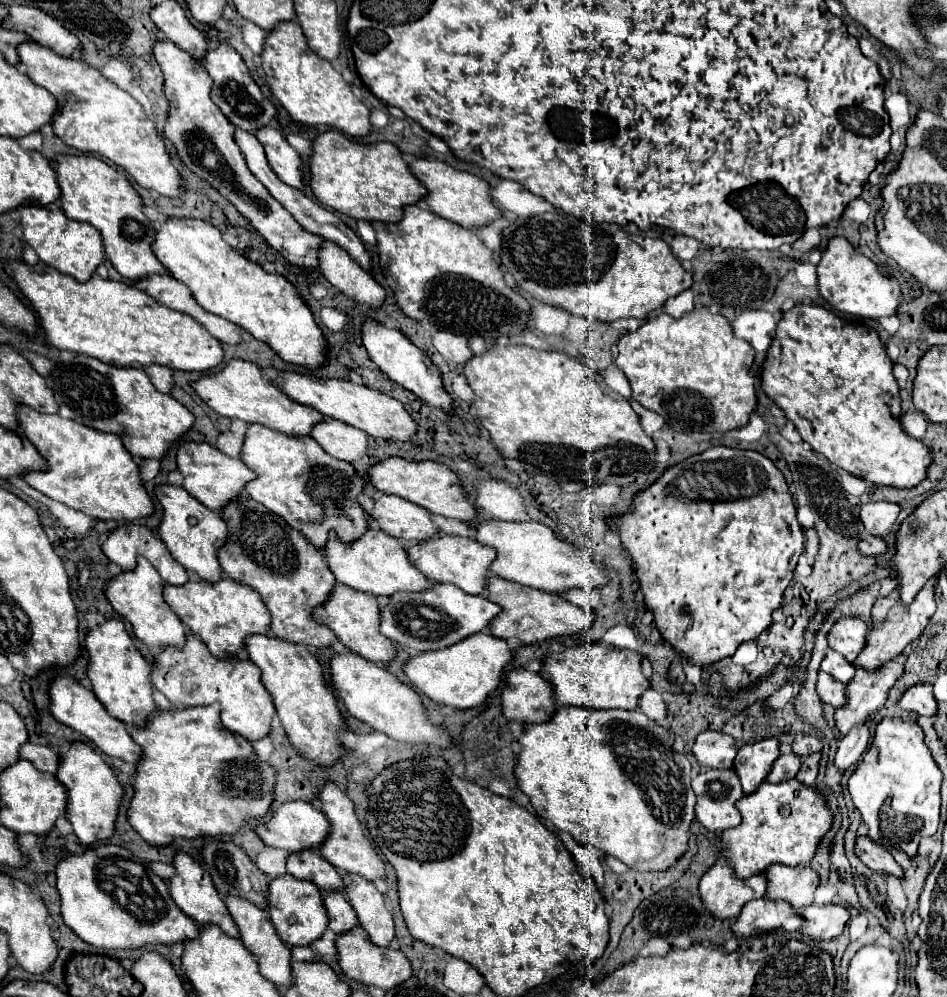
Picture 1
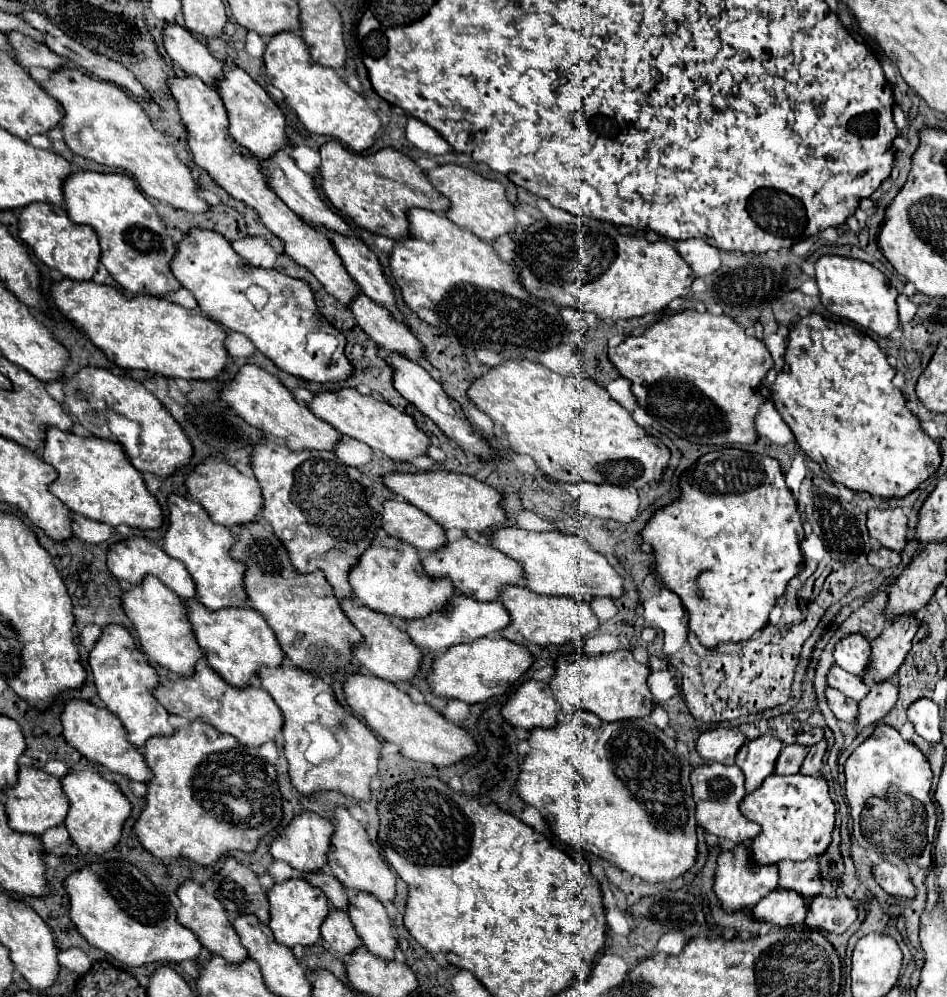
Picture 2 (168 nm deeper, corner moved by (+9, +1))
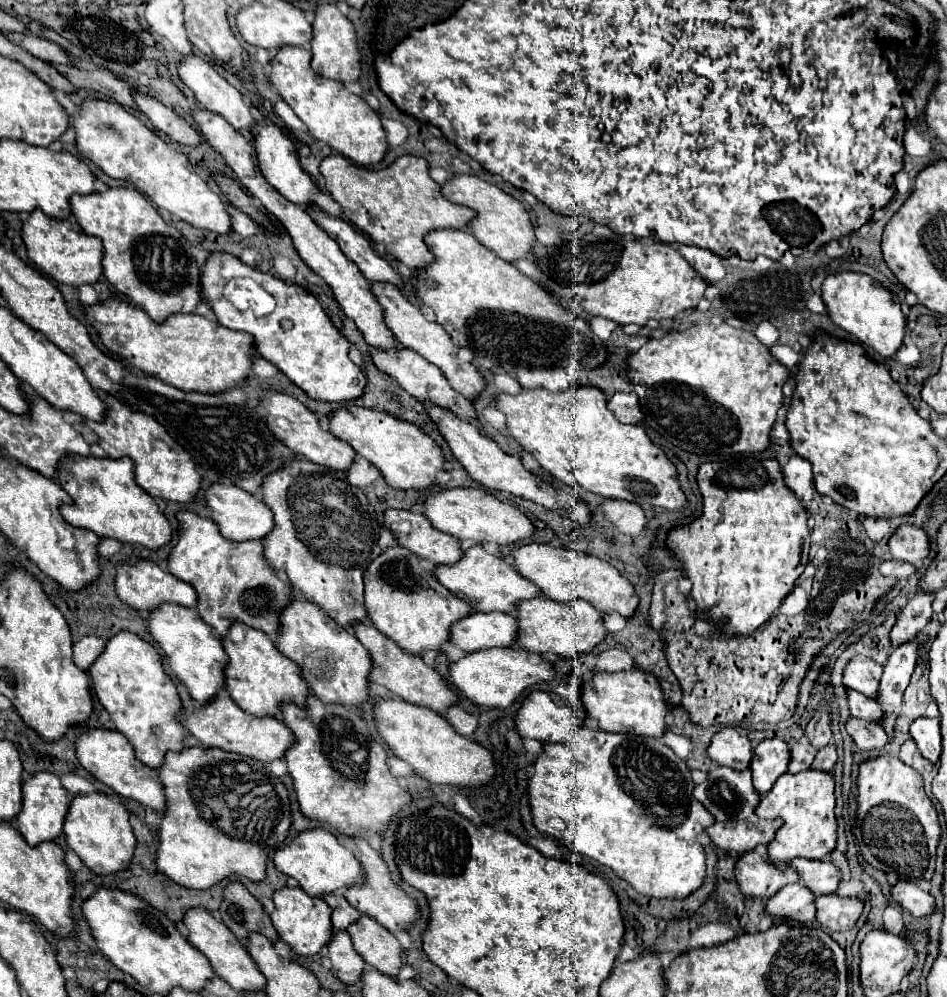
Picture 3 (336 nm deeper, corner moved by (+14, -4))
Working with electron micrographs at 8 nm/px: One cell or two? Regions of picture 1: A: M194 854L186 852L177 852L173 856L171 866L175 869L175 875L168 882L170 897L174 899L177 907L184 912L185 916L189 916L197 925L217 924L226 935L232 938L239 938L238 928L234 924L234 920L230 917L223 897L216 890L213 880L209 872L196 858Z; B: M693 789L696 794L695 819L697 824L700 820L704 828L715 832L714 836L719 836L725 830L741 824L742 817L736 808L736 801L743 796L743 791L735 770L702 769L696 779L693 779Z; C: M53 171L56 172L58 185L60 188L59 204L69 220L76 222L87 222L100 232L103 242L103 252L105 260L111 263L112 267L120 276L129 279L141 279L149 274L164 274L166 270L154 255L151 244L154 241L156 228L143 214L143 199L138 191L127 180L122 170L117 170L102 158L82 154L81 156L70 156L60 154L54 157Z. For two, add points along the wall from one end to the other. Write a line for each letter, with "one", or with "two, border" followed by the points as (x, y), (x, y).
A: one
B: one
C: one

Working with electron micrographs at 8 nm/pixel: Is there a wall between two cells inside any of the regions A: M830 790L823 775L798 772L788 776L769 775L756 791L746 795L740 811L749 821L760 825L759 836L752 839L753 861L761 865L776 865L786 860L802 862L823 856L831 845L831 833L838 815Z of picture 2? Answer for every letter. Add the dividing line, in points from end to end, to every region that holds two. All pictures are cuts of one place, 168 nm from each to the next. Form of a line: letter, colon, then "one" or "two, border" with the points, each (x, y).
A: one

